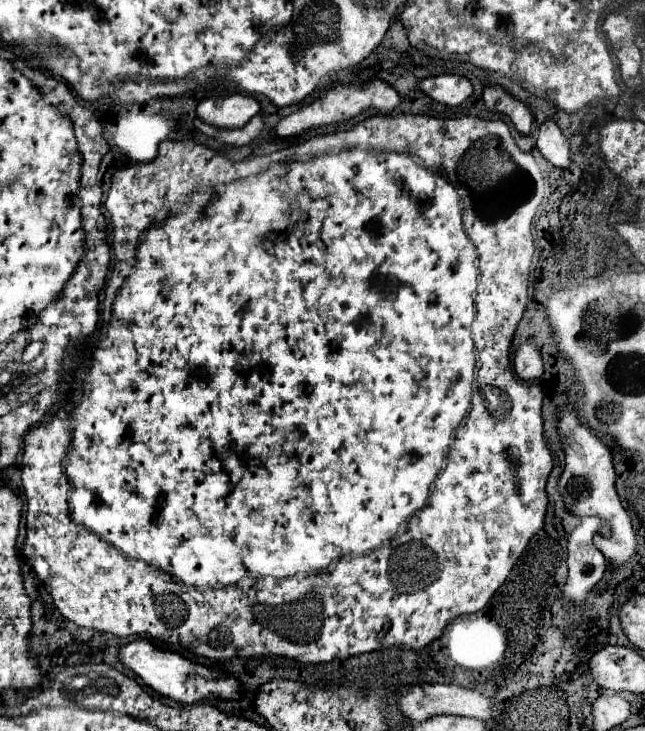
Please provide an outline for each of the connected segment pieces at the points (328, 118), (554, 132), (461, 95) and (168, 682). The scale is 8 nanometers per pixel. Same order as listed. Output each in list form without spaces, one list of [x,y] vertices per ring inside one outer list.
[[[379,79],[371,81],[369,85],[365,85],[361,89],[355,87],[355,85],[337,85],[337,87],[329,89],[321,99],[313,101],[311,105],[301,107],[299,111],[291,113],[289,117],[283,117],[275,127],[275,135],[281,137],[281,139],[297,137],[297,135],[301,135],[309,129],[317,129],[317,127],[325,127],[325,125],[339,125],[343,121],[349,121],[349,119],[361,115],[363,111],[379,111],[379,113],[387,115],[387,113],[391,113],[393,109],[399,107],[399,101],[401,99],[399,99],[397,91],[393,87],[389,87],[387,83],[379,81]]]
[[[545,121],[537,131],[535,147],[539,153],[557,169],[569,169],[571,157],[569,157],[569,143],[563,137],[561,129],[555,121]]]
[[[439,75],[421,81],[421,91],[437,103],[443,103],[447,107],[457,107],[473,93],[473,87],[465,77]]]
[[[137,639],[137,641],[123,645],[117,653],[117,659],[121,661],[123,667],[131,669],[137,677],[141,677],[145,685],[149,685],[159,695],[173,699],[177,703],[199,703],[199,701],[211,699],[211,697],[221,697],[221,699],[239,697],[239,681],[235,677],[229,677],[229,675],[225,677],[223,673],[219,673],[215,669],[207,669],[203,665],[191,663],[189,659],[181,657],[179,653],[155,649],[145,639]]]

